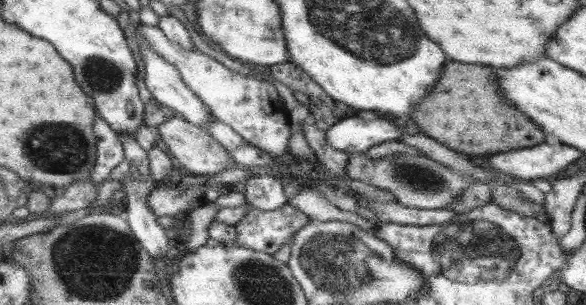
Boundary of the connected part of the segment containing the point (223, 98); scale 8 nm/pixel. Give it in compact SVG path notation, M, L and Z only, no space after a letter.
M144 23L133 24L137 26L136 34L141 41L147 41L158 55L161 55L167 62L170 62L180 72L183 83L210 109L211 115L220 122L227 124L235 133L239 133L249 145L262 149L275 158L286 157L289 153L288 144L291 136L290 126L288 125L288 111L281 102L280 96L269 82L253 76L245 76L242 73L231 71L213 57L202 53L199 50L185 50L179 46L178 42L169 40L165 33L157 26L148 26Z

